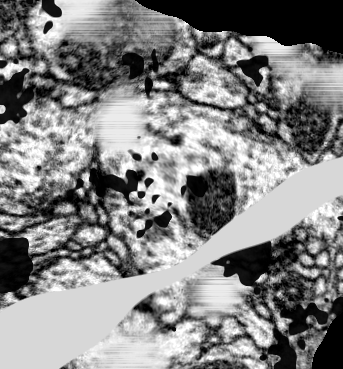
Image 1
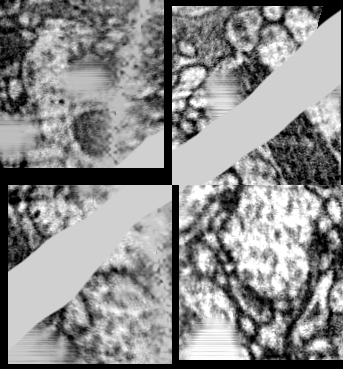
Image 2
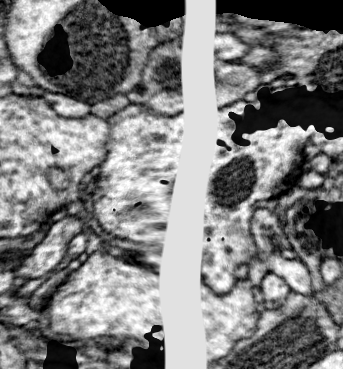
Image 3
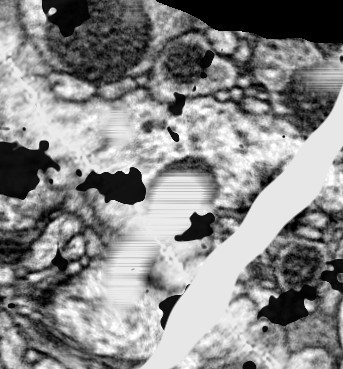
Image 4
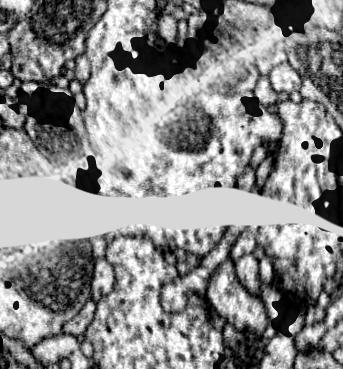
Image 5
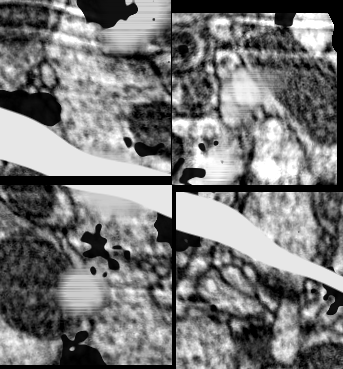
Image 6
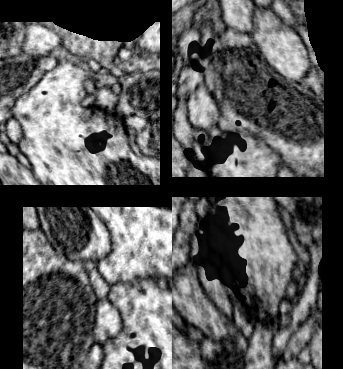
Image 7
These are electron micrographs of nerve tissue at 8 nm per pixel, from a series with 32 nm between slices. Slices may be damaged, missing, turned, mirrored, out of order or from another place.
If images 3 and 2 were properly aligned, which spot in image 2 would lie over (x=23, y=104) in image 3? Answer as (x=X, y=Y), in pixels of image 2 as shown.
(x=81, y=357)

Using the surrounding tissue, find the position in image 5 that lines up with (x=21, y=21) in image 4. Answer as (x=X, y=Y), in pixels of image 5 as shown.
(x=49, y=338)

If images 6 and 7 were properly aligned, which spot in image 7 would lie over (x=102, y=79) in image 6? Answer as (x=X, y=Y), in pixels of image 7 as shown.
(x=72, y=131)

